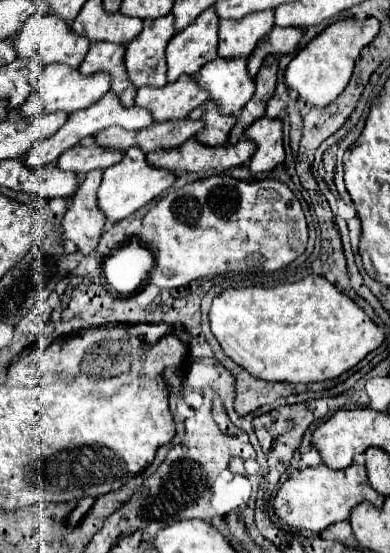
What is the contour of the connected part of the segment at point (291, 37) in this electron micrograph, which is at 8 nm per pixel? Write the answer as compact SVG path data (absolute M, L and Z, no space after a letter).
M274 28L270 32L270 36L266 36L266 40L262 40L262 44L258 44L258 48L254 50L254 56L250 56L248 60L248 74L250 78L256 76L258 68L262 66L266 56L284 56L284 54L292 54L298 46L302 38L302 32L298 32L298 28Z

